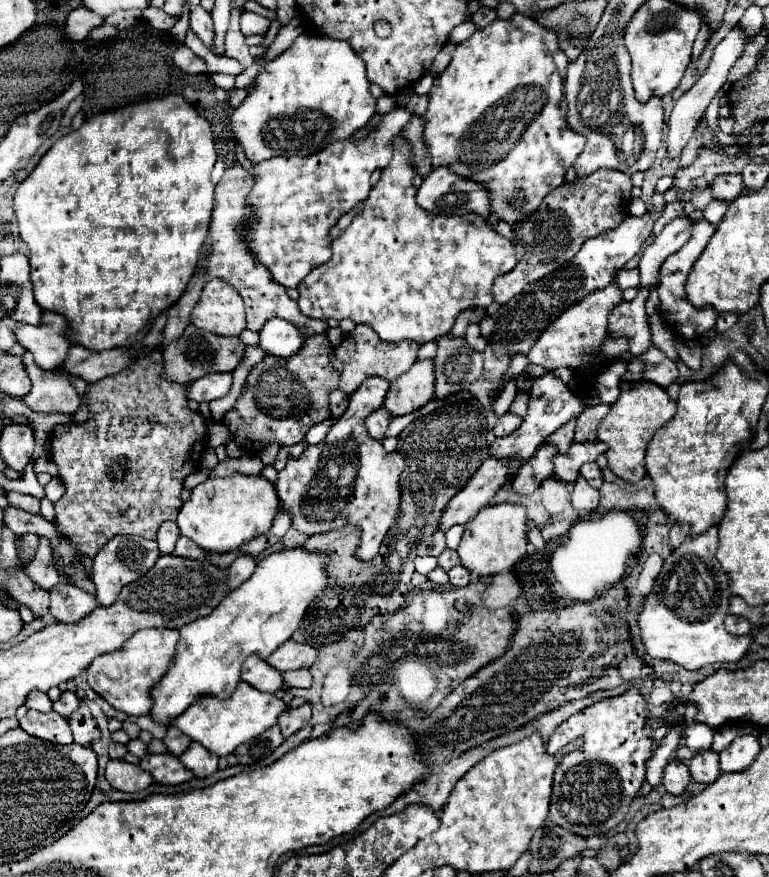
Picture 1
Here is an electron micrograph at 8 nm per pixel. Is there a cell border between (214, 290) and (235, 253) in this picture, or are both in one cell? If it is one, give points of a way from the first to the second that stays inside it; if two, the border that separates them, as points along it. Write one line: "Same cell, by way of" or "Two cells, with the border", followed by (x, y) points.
Two cells, with the border (206, 282), (212, 281), (214, 278), (223, 279), (223, 281), (226, 281), (237, 290), (237, 293), (241, 295), (244, 301), (246, 328)

